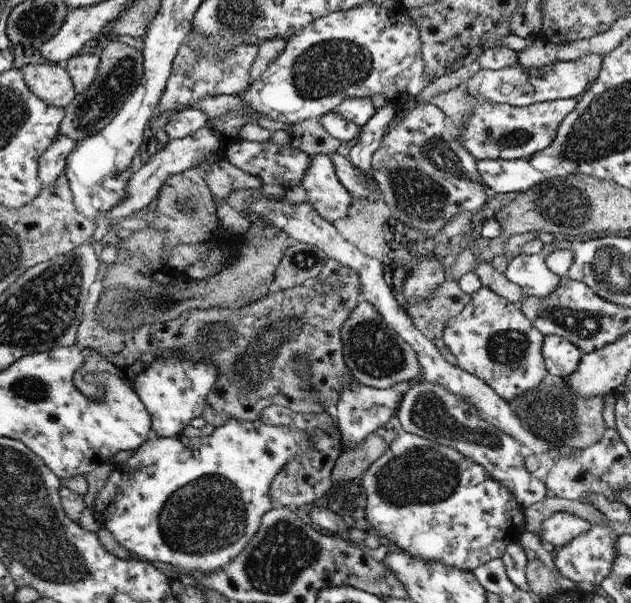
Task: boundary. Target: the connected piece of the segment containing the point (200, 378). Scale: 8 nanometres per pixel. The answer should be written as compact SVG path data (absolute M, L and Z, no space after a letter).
M179 349L158 354L151 366L137 374L131 383L152 415L153 431L159 438L179 435L191 420L200 417L208 394L220 379L220 369L215 362L194 362L189 358Z

